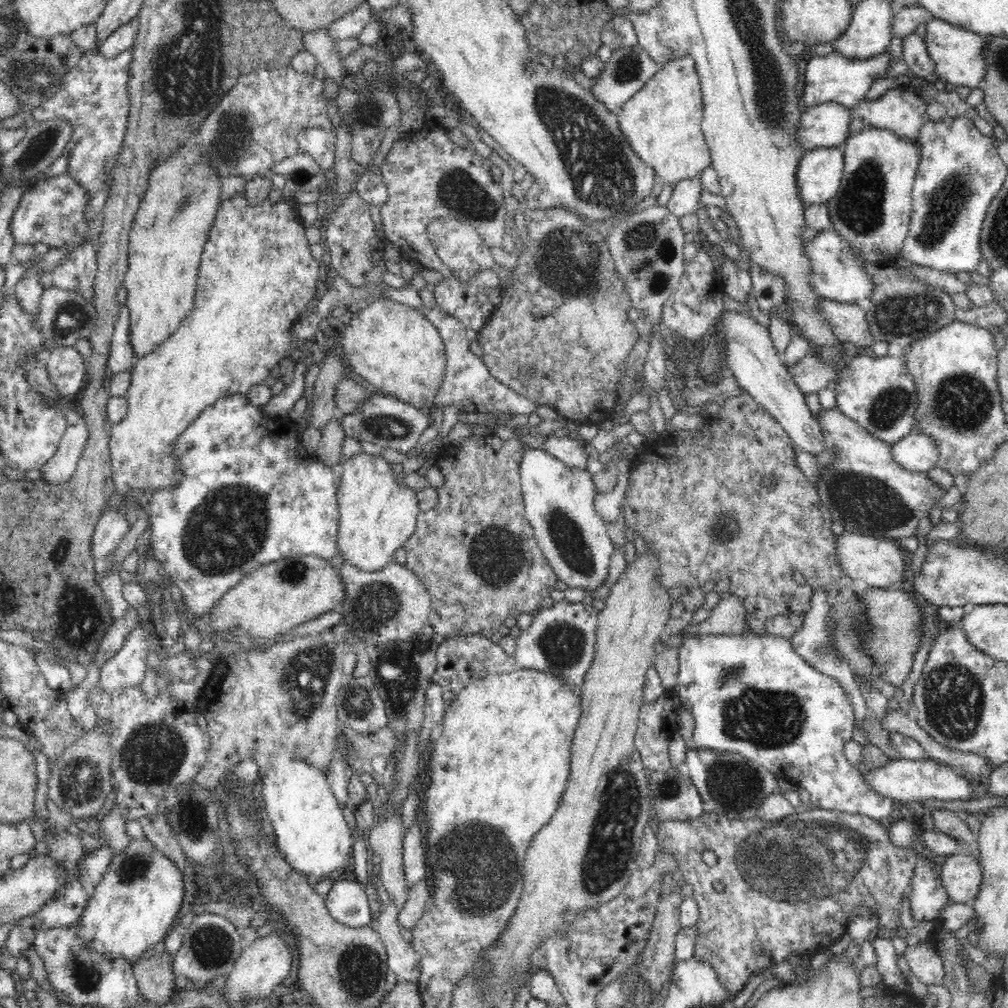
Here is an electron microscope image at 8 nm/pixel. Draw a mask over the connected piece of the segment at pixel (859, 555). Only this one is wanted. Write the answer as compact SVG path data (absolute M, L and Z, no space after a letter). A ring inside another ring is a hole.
M845 531L837 536L836 551L840 567L849 578L864 581L874 588L901 589L905 572L909 568L909 555L897 546L895 540L881 540Z

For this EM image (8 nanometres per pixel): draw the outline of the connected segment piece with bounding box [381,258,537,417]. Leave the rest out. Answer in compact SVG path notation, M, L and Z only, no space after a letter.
M404 258L399 262L399 266L401 266L402 280L406 281L406 287L393 288L386 285L383 288L381 297L412 306L416 309L425 310L425 317L438 328L438 333L440 333L444 341L447 358L446 372L440 392L436 395L434 408L443 409L446 406L450 406L450 404L456 404L460 408L459 417L461 417L463 412L468 414L504 412L509 414L526 414L526 416L536 412L537 404L535 402L528 400L525 396L518 394L514 389L494 378L481 357L476 356L470 351L470 340L466 336L468 328L456 315L450 315L450 313L440 309L438 305L433 307L425 306L426 304L421 300L418 290L415 290L410 284L410 281L417 275L417 268L414 268Z

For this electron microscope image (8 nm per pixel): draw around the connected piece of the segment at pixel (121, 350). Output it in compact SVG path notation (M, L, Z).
M124 304L120 305L120 318L114 324L114 338L110 344L110 354L108 354L108 368L112 373L124 372L134 366L134 347L130 343L128 336L130 330L130 309Z

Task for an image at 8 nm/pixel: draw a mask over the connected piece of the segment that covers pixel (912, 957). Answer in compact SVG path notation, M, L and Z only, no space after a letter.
M927 940L908 946L904 953L910 971L924 985L943 985L945 969L936 947Z

